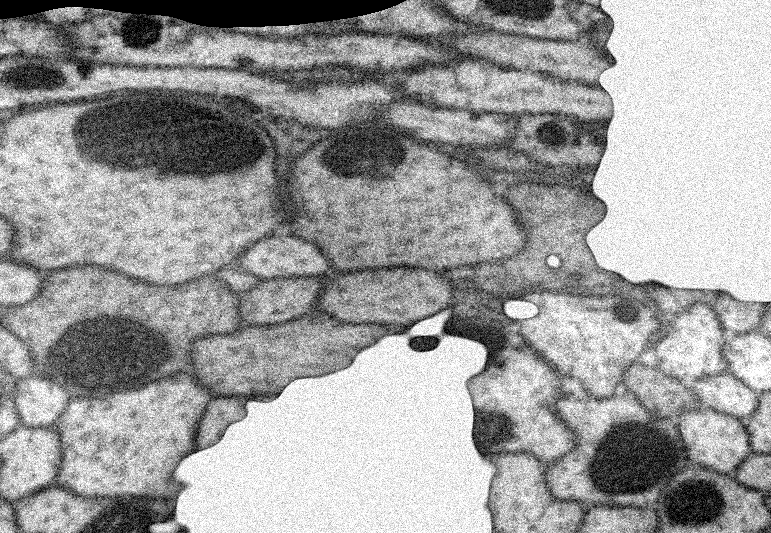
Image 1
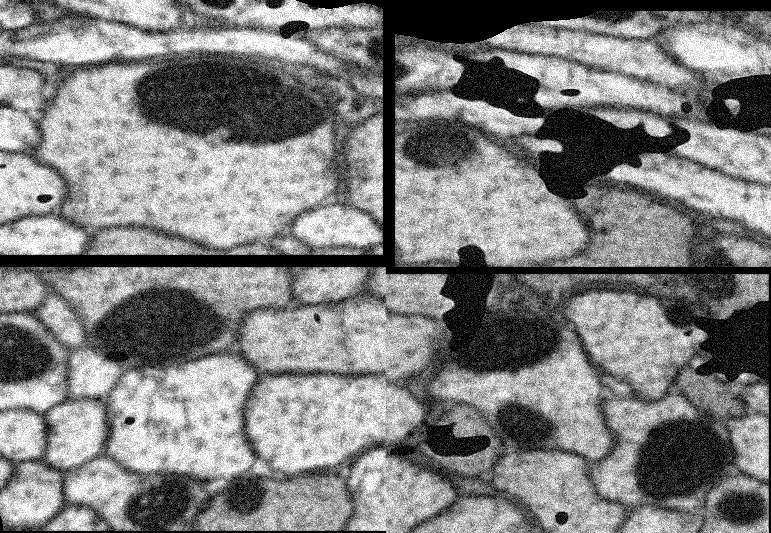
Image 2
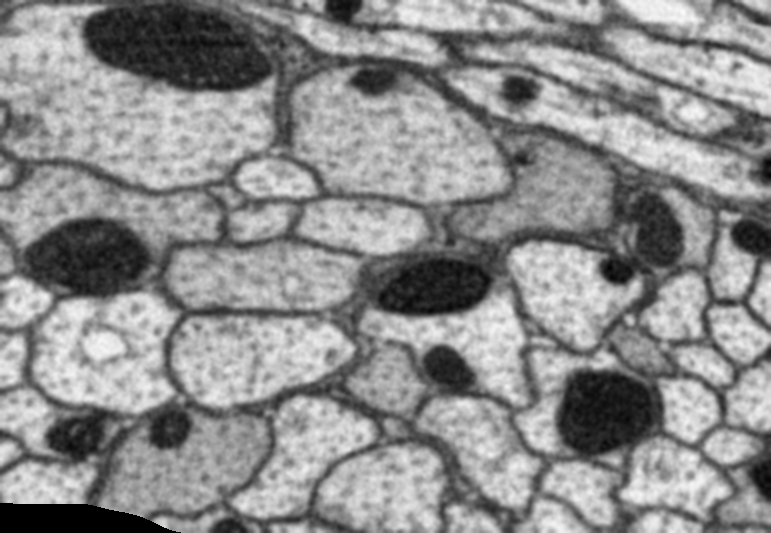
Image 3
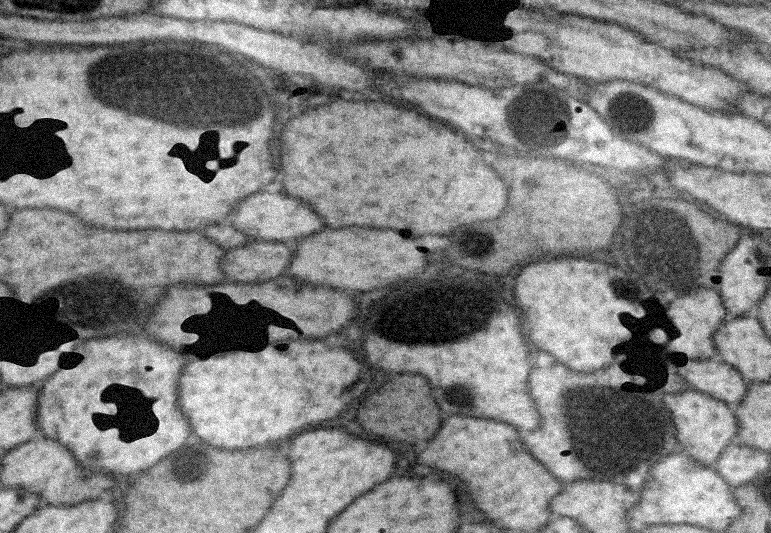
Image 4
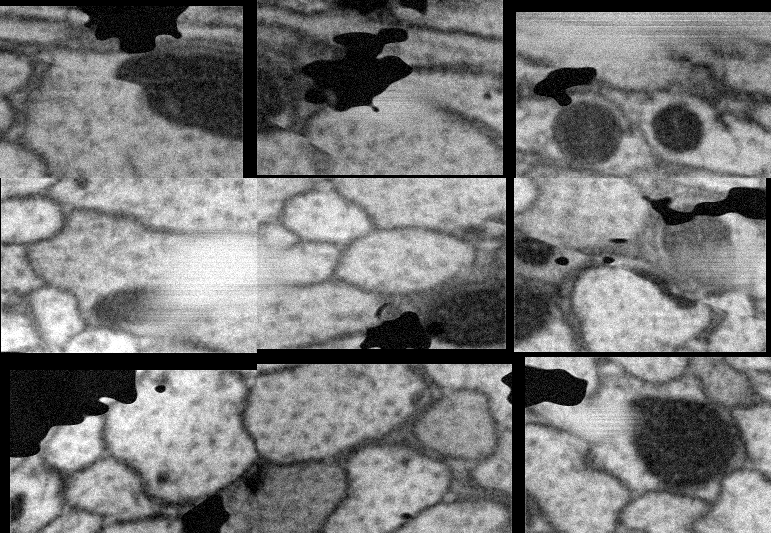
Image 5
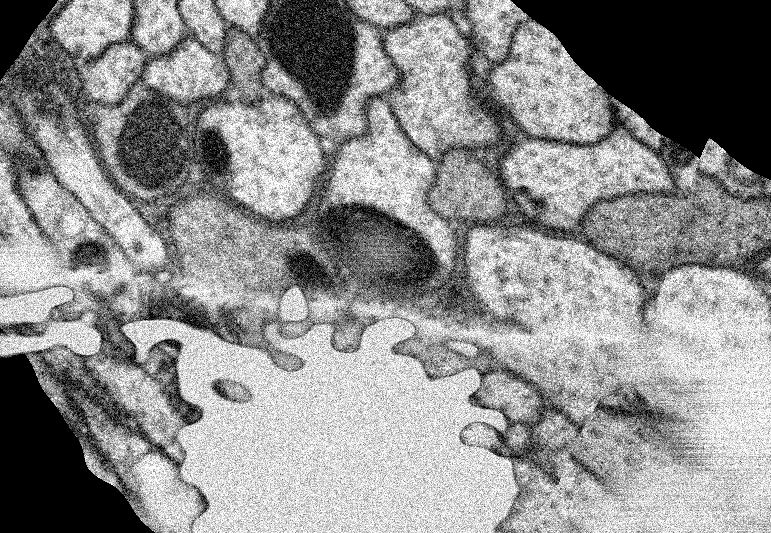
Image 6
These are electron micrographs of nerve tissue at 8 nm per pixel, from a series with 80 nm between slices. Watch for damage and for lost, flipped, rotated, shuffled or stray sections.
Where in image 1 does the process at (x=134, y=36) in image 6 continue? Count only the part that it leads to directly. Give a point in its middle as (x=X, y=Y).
(x=755, y=357)

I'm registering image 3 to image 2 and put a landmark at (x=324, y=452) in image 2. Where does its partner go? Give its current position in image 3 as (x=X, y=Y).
(x=254, y=392)

